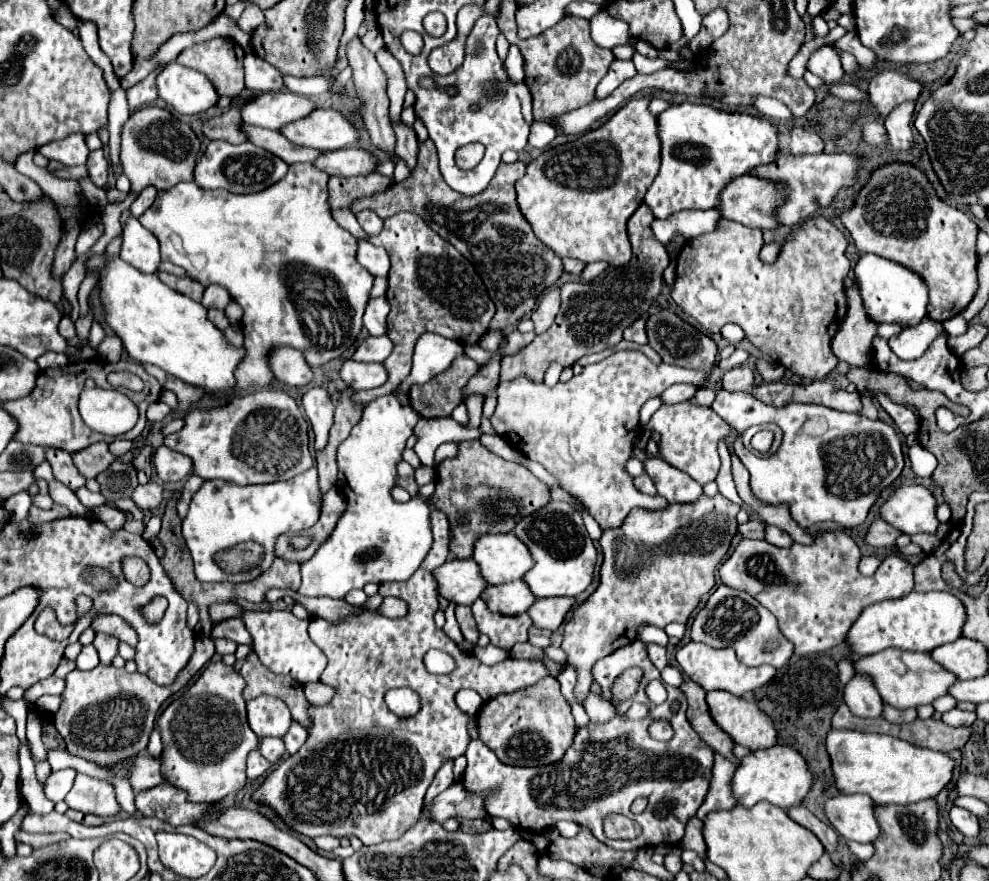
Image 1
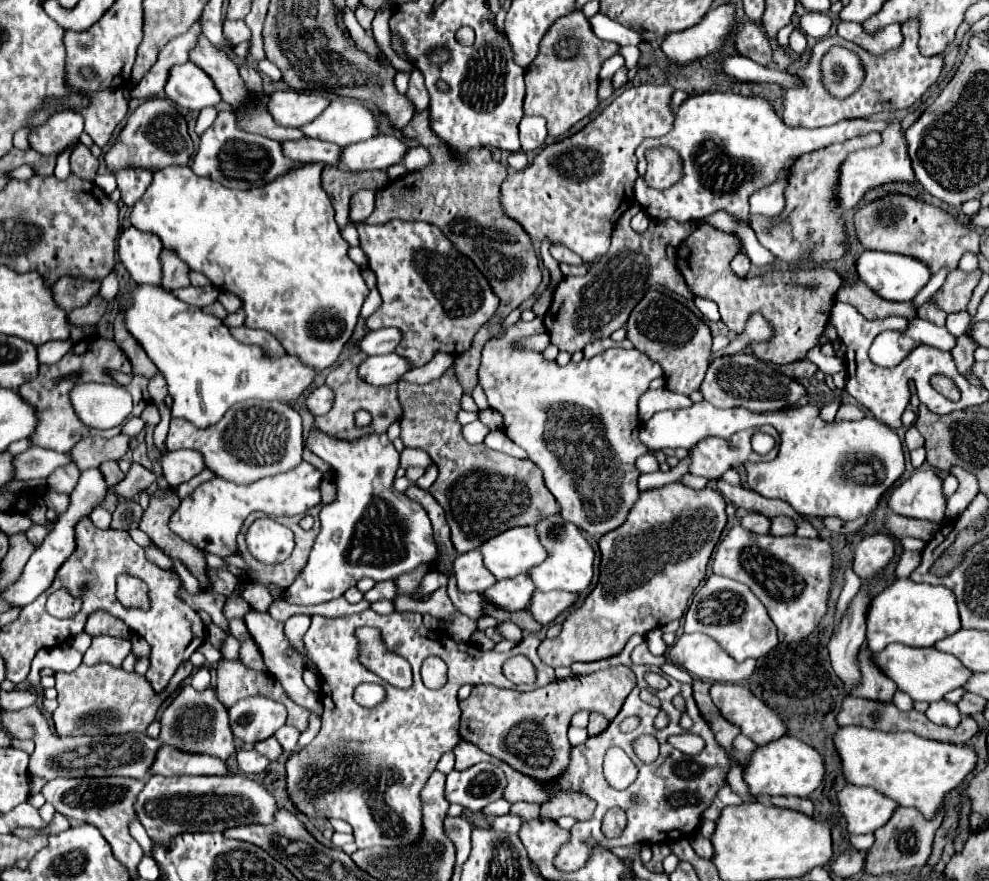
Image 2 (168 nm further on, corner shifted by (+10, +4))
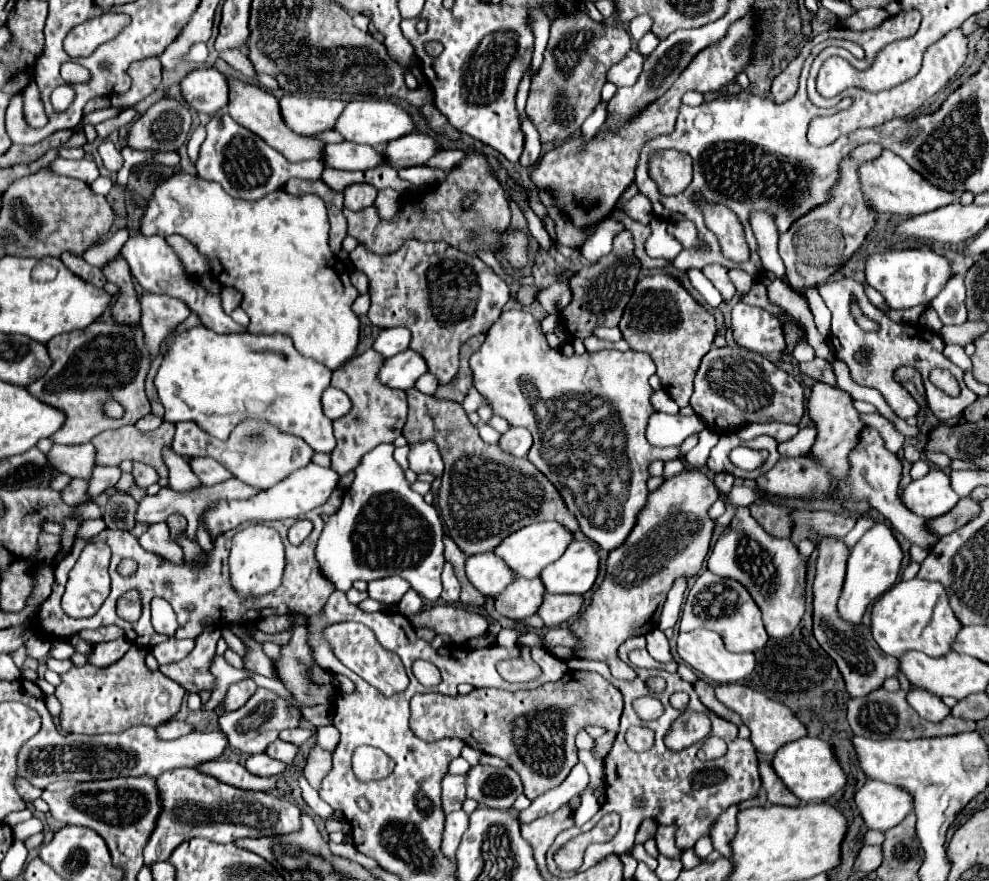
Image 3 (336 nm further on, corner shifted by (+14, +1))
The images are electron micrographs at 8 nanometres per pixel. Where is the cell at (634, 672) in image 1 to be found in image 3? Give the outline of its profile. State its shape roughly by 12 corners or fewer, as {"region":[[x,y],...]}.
{"region":[[596,672],[534,690],[416,694],[410,728],[514,768],[530,800],[578,762],[586,726],[618,732]]}

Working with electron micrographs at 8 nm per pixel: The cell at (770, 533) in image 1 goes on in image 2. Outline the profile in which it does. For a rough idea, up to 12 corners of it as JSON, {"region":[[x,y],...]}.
{"region":[[788,517],[772,519],[770,535],[794,535],[796,525]]}

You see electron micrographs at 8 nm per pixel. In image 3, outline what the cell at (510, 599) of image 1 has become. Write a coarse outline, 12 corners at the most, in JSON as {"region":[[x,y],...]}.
{"region":[[516,578],[496,600],[512,620],[538,612],[544,596],[540,578]]}

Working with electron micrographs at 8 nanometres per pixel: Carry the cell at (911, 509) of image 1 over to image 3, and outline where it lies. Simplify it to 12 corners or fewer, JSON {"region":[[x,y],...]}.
{"region":[[932,468],[902,492],[918,516],[938,518],[958,504],[950,476]]}

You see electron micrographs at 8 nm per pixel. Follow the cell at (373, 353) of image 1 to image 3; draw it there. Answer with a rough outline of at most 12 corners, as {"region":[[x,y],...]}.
{"region":[[386,328],[374,342],[384,358],[408,350],[410,330]]}

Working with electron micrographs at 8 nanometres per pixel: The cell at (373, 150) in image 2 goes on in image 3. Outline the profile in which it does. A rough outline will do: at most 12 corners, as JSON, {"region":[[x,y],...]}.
{"region":[[408,134],[390,142],[392,166],[426,164],[440,150],[432,134]]}

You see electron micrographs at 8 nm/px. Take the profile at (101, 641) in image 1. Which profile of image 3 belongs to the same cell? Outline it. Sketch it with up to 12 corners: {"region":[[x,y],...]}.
{"region":[[126,638],[94,646],[90,662],[110,666],[118,662],[130,648]]}

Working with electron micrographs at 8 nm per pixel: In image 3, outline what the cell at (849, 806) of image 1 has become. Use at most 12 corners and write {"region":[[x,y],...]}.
{"region":[[868,780],[856,806],[872,830],[890,830],[912,812],[900,786]]}

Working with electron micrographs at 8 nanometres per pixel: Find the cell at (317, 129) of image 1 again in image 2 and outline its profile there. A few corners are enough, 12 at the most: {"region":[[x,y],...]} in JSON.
{"region":[[334,99],[304,137],[346,147],[376,135],[360,101]]}

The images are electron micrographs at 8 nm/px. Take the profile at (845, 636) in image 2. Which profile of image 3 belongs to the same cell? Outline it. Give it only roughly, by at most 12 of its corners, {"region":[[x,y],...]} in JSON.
{"region":[[874,524],[848,558],[838,612],[862,622],[894,586],[902,556],[888,524]]}

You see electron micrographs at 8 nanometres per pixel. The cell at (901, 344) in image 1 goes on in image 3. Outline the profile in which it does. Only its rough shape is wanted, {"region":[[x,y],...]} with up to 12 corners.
{"region":[[946,346],[944,354],[958,368],[972,370],[962,346]]}

